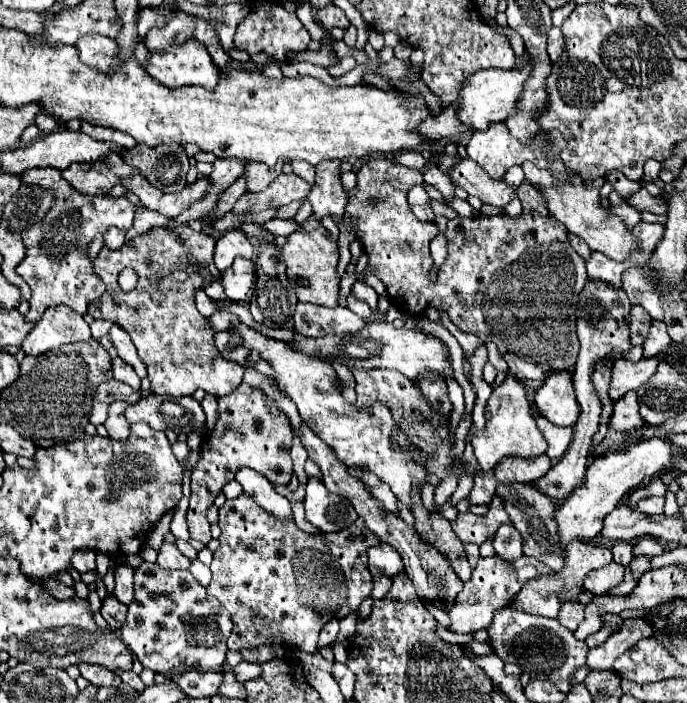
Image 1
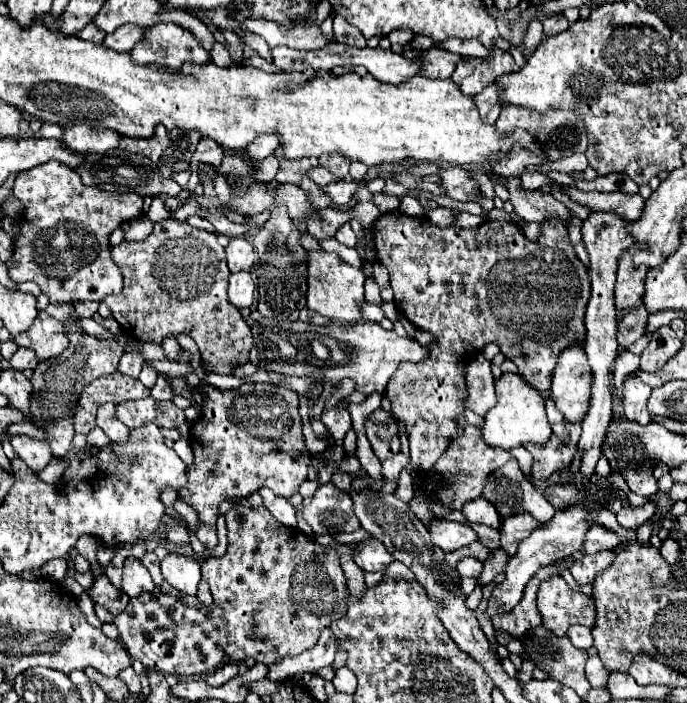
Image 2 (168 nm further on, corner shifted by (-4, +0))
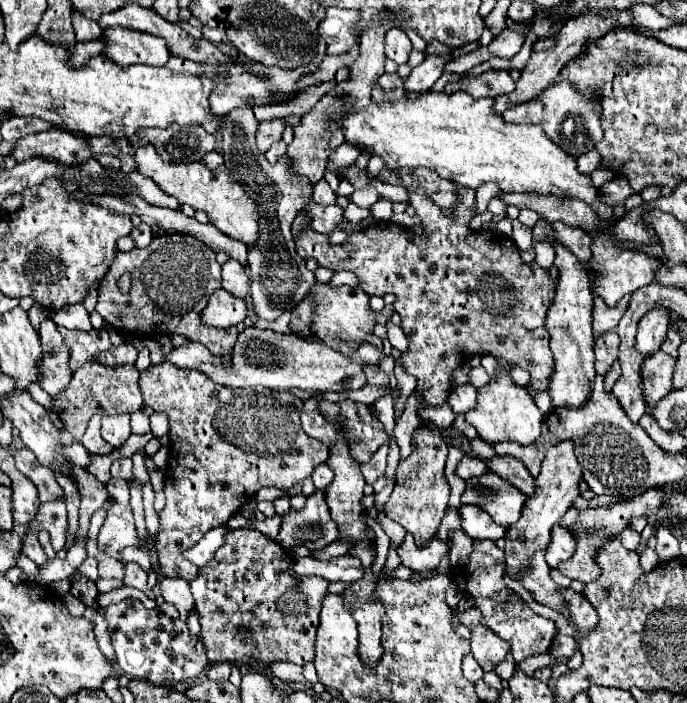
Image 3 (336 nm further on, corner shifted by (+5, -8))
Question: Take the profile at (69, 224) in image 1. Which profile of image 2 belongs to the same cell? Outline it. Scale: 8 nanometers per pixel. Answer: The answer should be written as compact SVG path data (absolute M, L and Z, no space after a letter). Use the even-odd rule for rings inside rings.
M49 161L35 169L21 173L15 181L13 195L23 203L23 221L19 235L13 243L13 255L7 261L9 277L15 283L33 281L41 287L41 293L49 297L49 303L77 303L77 301L101 301L105 295L121 291L123 277L119 267L111 261L109 235L121 227L125 221L141 215L143 197L137 193L109 193L103 189L83 185L77 171L69 169L59 161Z

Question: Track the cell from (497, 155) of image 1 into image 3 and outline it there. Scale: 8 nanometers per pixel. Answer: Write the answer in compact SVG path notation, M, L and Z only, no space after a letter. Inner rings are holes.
M560 83L548 87L544 93L538 95L538 99L528 101L526 105L516 105L508 111L502 113L504 123L514 123L514 125L528 125L528 123L538 123L542 125L544 133L548 139L552 139L558 147L564 149L564 153L572 157L580 157L588 151L594 149L596 141L602 137L602 127L600 127L600 107L596 103L588 103L588 97L580 97L572 85Z

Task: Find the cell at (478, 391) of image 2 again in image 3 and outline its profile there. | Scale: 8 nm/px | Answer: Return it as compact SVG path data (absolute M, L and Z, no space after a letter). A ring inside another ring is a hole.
M470 383L456 387L450 397L448 397L448 405L452 407L454 415L466 415L470 409L476 407L476 399L478 399L478 389Z

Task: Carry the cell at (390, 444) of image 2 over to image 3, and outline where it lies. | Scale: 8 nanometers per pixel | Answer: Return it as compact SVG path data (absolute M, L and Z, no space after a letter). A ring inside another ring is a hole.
M384 443L384 445L380 445L380 449L372 455L372 459L368 463L360 465L366 483L372 485L378 477L384 475L384 471L386 471L386 457L388 457L388 445Z

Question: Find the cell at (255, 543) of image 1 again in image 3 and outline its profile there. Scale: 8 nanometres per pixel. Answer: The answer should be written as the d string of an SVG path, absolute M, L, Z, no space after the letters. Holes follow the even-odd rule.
M234 529L224 535L224 545L190 583L210 663L272 665L290 661L304 665L312 661L320 609L330 581L296 575L290 569L292 561L280 543L256 529Z

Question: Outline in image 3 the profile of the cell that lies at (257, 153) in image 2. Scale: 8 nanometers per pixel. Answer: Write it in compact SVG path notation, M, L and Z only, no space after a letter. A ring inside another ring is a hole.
M272 119L272 121L262 121L258 125L258 133L256 133L256 145L262 153L266 153L270 149L272 143L280 141L282 131L284 131L284 121L280 119Z

